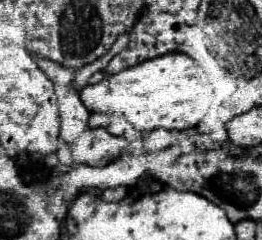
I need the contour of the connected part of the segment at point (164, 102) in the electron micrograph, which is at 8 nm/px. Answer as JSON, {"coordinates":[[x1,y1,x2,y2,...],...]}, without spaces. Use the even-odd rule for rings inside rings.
{"coordinates":[[168,53,116,75,108,75,96,85,86,85,80,99,90,113,100,111,108,115,124,115,138,131,152,131,158,127,182,131,204,119,206,109,210,107,210,95,212,91,204,71,188,55]]}

